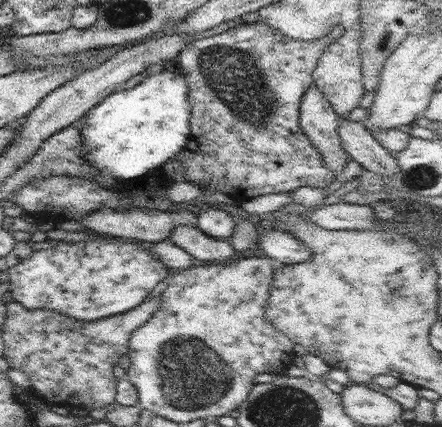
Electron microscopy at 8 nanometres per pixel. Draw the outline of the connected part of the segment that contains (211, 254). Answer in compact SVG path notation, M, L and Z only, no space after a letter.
M191 225L175 227L170 239L175 245L187 251L193 259L203 263L231 262L235 257L235 248L229 239L207 235L199 227L191 227Z

